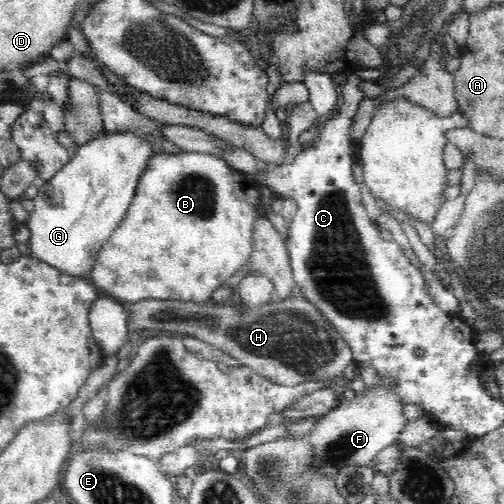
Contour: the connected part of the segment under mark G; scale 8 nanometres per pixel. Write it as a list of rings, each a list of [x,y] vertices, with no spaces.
[[[104,131],[79,146],[68,164],[38,188],[33,198],[34,210],[26,224],[32,233],[28,242],[31,256],[71,276],[92,272],[100,248],[134,202],[140,176],[150,165],[152,154],[161,151],[148,135],[134,131]]]

